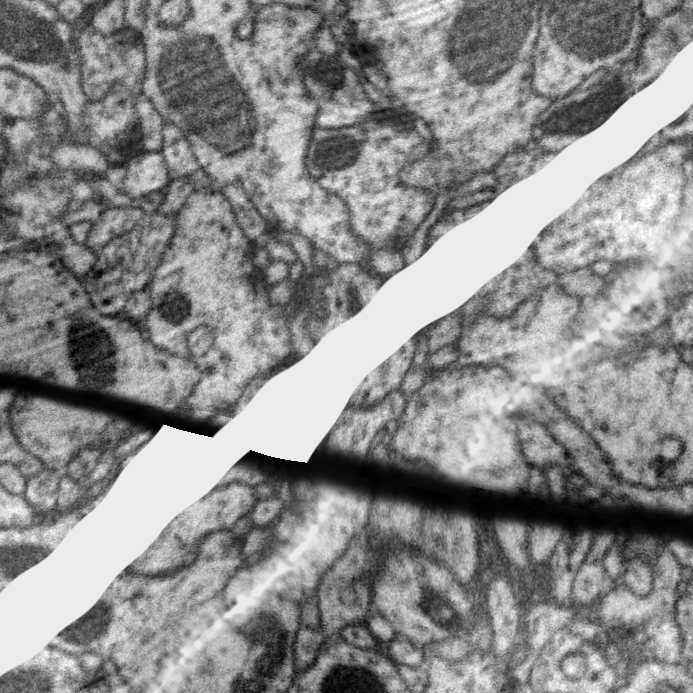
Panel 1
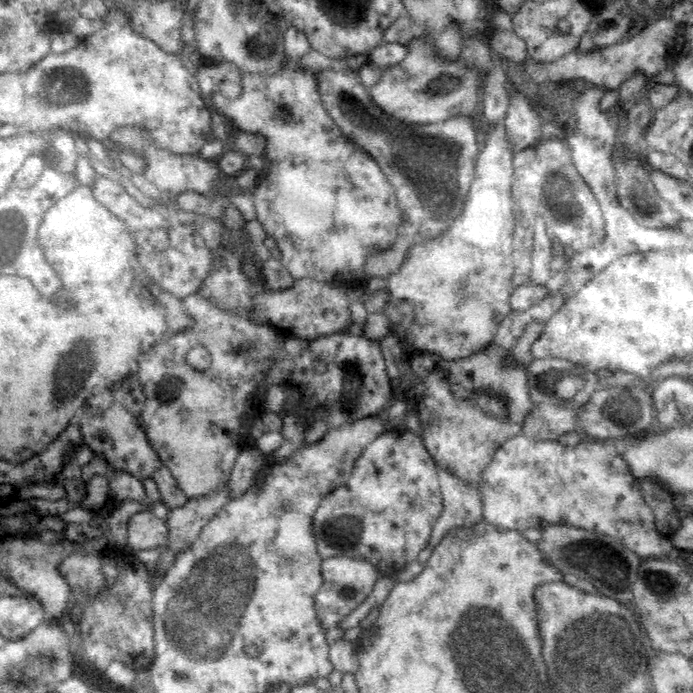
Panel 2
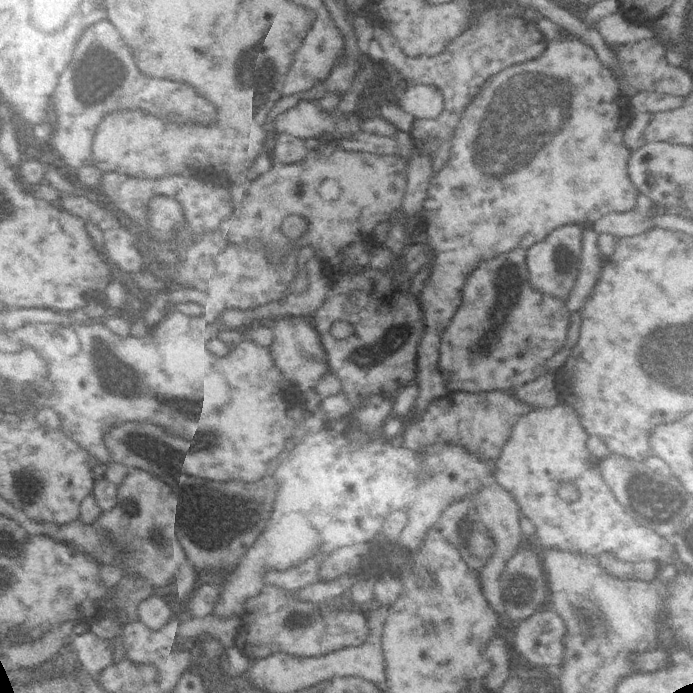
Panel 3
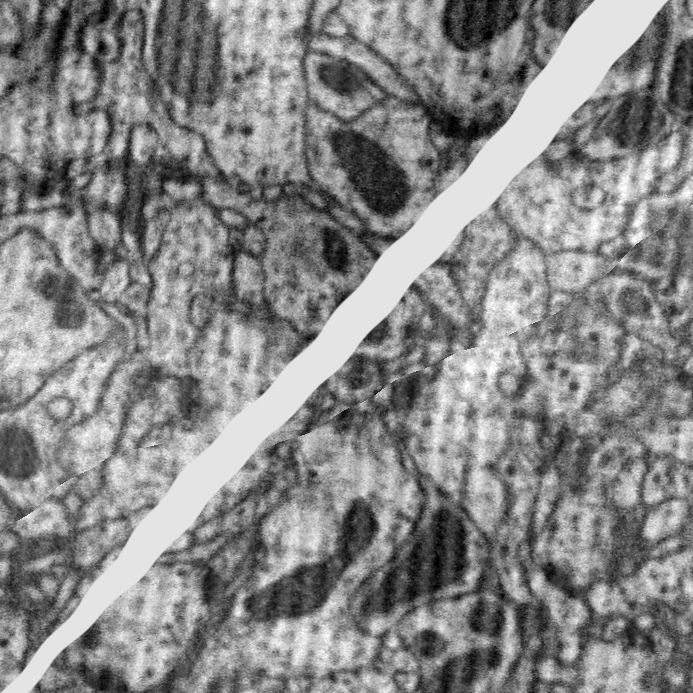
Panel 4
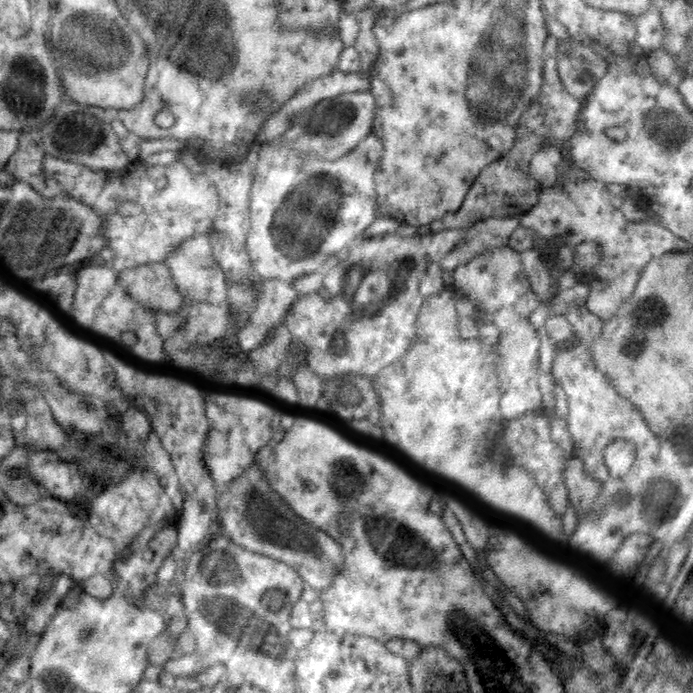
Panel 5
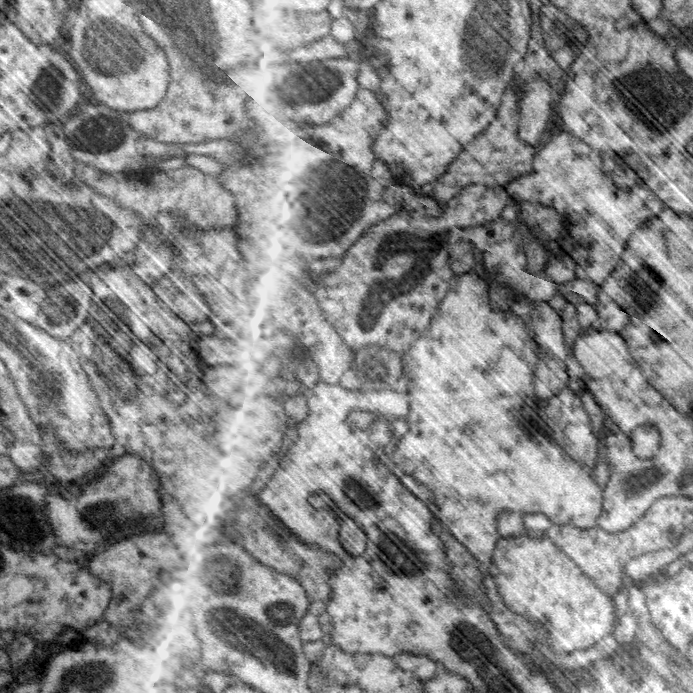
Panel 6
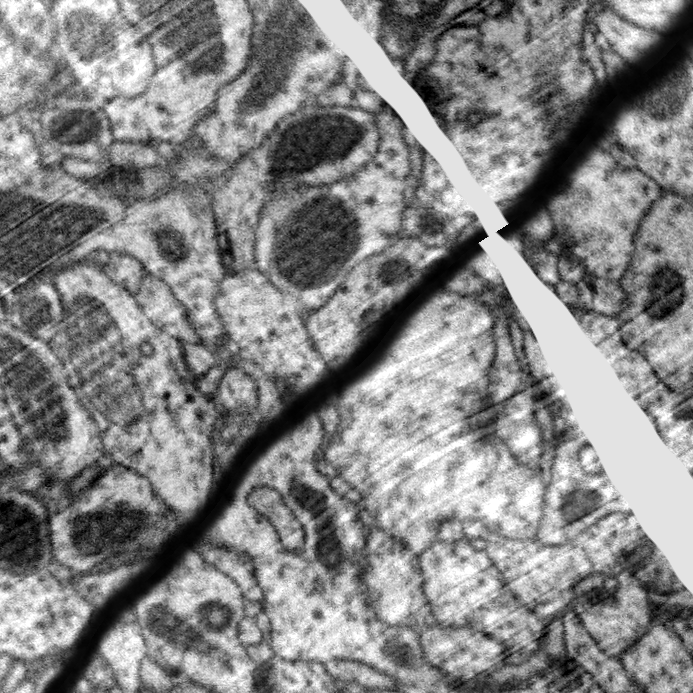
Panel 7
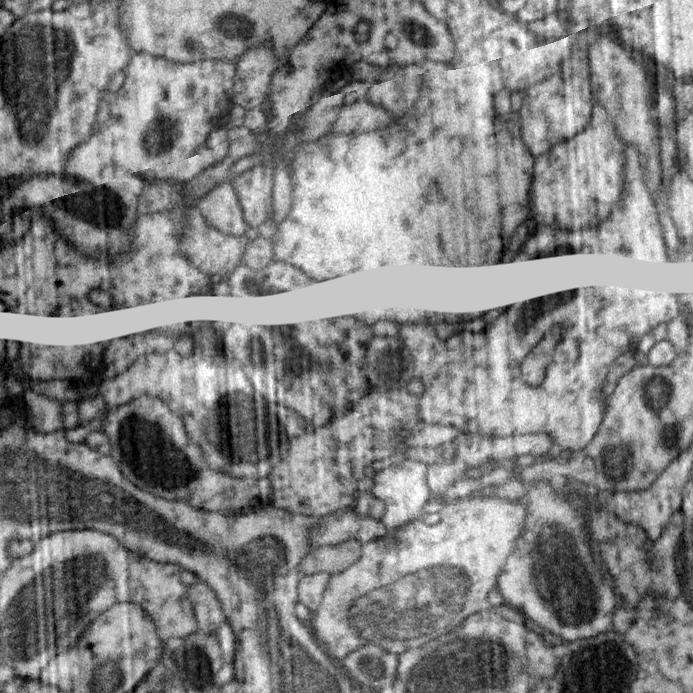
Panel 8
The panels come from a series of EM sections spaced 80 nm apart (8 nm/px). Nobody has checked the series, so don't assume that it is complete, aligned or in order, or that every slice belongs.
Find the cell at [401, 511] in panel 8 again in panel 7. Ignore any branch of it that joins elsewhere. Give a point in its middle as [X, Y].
[237, 391]

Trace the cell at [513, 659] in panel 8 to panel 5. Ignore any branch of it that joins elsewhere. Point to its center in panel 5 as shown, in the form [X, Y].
[52, 329]

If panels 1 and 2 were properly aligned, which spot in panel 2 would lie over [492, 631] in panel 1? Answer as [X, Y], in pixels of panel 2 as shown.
[481, 72]

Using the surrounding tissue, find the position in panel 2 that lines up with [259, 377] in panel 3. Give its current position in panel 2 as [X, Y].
[322, 265]

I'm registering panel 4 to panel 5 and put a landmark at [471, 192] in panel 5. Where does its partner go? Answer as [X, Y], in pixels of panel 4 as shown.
[212, 156]

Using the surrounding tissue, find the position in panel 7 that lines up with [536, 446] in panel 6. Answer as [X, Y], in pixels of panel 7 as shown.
[479, 448]

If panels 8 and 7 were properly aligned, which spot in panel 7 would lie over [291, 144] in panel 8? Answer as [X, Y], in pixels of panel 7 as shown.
[502, 302]

